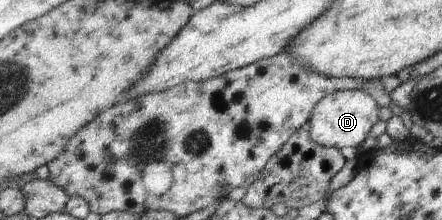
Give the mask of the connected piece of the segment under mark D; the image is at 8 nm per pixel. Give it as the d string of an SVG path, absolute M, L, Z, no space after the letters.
M363 88L339 90L326 95L313 109L312 118L308 121L310 132L316 144L343 147L359 147L380 119L381 107L372 95Z

